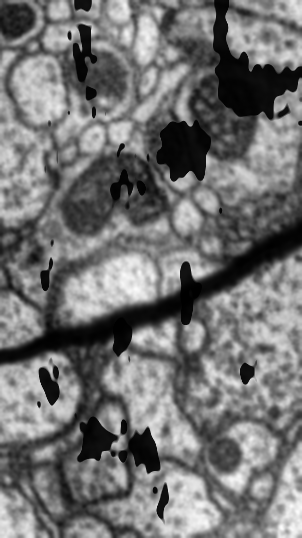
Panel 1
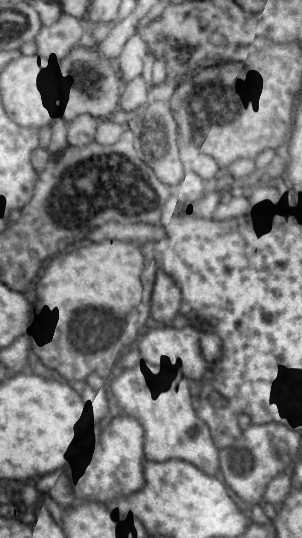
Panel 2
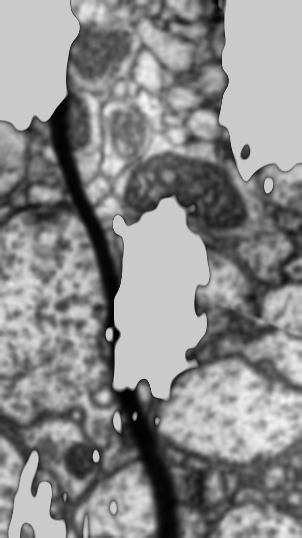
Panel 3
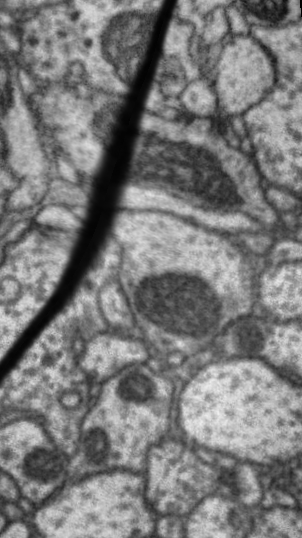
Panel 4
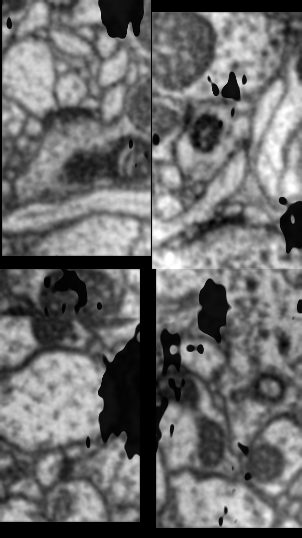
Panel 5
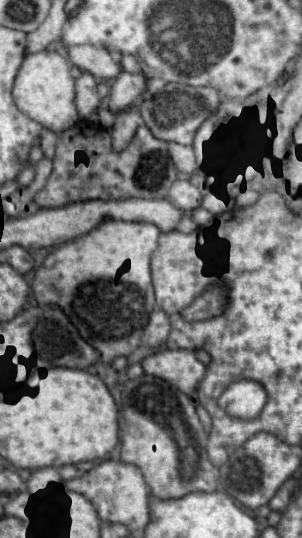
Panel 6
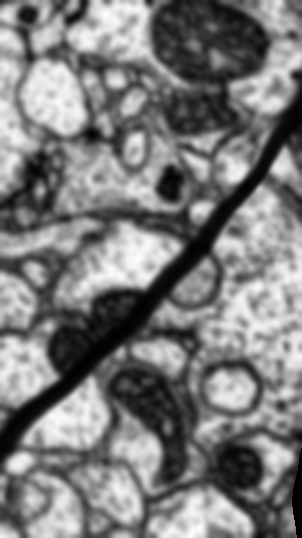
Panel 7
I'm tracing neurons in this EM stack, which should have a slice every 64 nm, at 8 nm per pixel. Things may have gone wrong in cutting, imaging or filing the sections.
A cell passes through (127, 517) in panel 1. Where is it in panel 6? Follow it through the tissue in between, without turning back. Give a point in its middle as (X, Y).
(200, 527)

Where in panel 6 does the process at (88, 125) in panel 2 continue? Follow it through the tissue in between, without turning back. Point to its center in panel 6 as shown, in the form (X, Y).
(88, 100)

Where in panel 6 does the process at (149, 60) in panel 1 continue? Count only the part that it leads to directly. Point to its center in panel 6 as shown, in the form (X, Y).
(128, 87)

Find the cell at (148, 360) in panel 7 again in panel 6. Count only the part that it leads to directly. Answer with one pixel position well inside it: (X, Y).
(182, 369)

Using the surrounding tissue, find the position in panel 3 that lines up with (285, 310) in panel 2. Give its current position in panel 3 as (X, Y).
(28, 311)

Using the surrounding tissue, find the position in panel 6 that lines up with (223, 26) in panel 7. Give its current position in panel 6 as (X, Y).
(208, 14)

